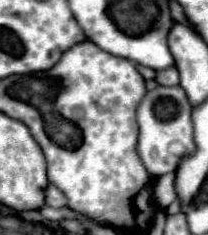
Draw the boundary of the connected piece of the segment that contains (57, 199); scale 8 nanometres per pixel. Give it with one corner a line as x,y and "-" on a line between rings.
49,185
49,187
47,187
45,201
47,201
49,207
67,207
67,197
65,197
65,193
63,193
59,187
55,187
55,185

